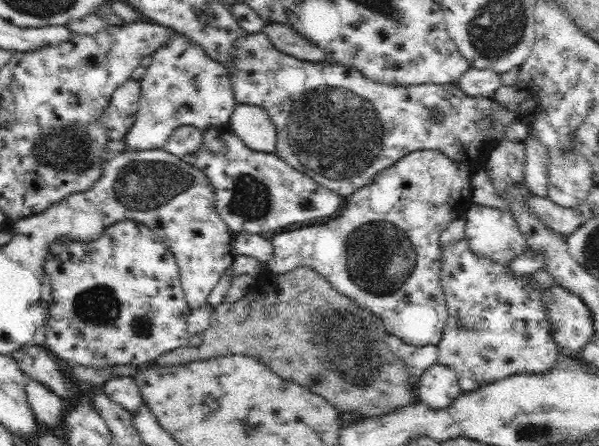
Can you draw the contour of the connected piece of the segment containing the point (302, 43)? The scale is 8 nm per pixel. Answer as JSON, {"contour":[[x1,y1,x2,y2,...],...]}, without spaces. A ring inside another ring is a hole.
{"contour":[[268,23,266,32,270,42,283,53,303,61,320,62,325,60,324,51,292,27,282,23]]}

